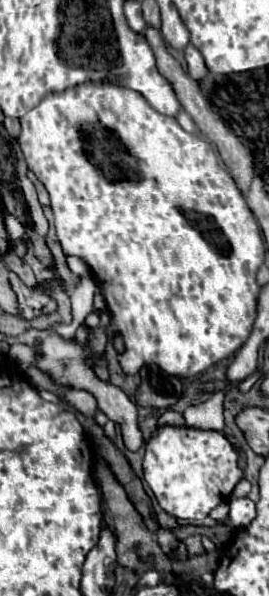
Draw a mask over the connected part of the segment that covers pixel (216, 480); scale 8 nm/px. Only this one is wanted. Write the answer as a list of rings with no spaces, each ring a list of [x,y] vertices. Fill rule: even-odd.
[[[163,426],[145,446],[143,470],[145,470],[145,482],[153,490],[159,506],[167,514],[181,520],[205,520],[213,508],[231,498],[237,482],[245,478],[239,466],[239,452],[233,448],[233,444],[227,440],[225,434],[215,430],[197,430],[191,426]]]

